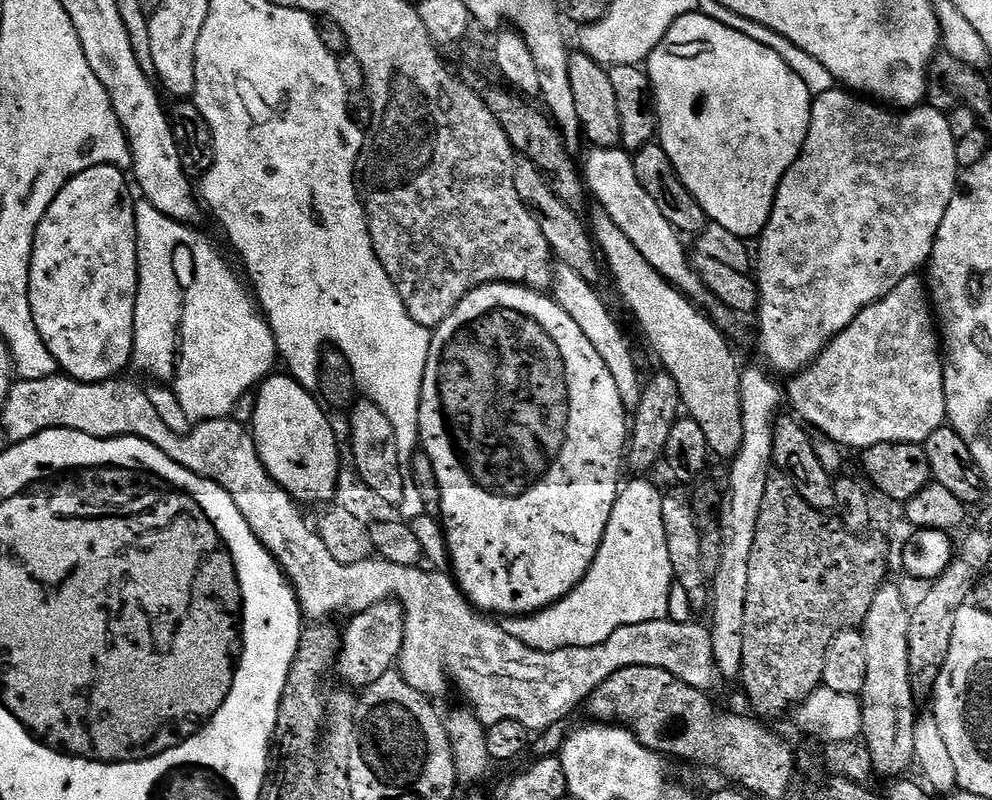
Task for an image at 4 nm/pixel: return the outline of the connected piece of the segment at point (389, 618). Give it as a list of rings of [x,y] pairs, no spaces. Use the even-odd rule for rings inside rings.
[[[394,599],[383,600],[370,606],[370,610],[355,613],[345,624],[348,625],[342,628],[340,654],[336,657],[334,672],[348,683],[345,685],[349,689],[363,690],[397,667],[404,641],[404,608]]]

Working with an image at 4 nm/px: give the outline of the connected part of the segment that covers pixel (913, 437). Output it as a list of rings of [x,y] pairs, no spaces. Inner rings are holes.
[[[919,275],[898,282],[893,292],[863,308],[808,367],[789,379],[792,381],[788,388],[786,384],[786,400],[792,403],[791,411],[805,425],[825,432],[848,450],[867,450],[879,444],[923,444],[934,430],[945,427],[948,418],[942,344],[933,312],[930,293]]]

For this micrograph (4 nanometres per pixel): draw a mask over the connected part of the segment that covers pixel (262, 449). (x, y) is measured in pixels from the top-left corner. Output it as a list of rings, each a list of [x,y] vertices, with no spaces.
[[[276,375],[265,377],[256,390],[255,417],[250,431],[255,438],[260,461],[264,463],[274,482],[285,488],[293,500],[304,506],[320,503],[323,505],[328,502],[323,500],[328,500],[335,494],[336,483],[340,480],[340,448],[336,445],[336,432],[324,414],[325,409],[309,389],[297,383],[291,375]]]

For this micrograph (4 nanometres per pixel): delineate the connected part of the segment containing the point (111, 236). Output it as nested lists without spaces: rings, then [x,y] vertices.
[[[99,164],[82,174],[72,177],[66,186],[50,202],[46,214],[36,226],[36,237],[32,243],[32,261],[28,267],[28,301],[32,311],[32,321],[50,354],[56,359],[59,371],[63,375],[71,376],[74,380],[81,380],[93,384],[99,380],[111,380],[119,377],[120,372],[132,360],[132,339],[134,338],[134,310],[136,309],[136,288],[140,284],[140,275],[136,269],[136,204],[128,193],[128,184],[124,181],[125,173],[115,164]]]

